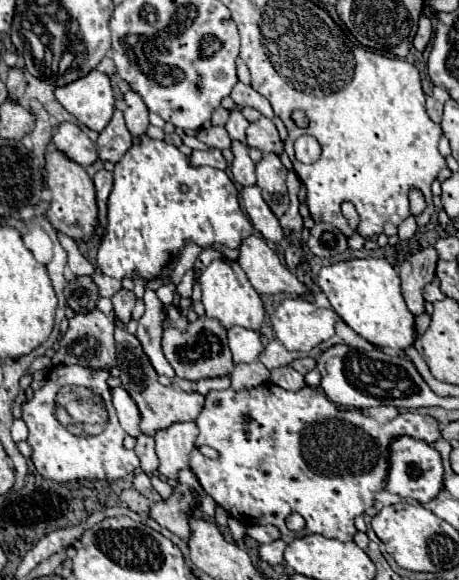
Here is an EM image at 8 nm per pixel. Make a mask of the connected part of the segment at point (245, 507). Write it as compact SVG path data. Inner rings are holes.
M272 383L242 391L210 391L204 397L204 409L198 415L196 425L200 433L194 451L190 453L190 469L198 477L202 489L216 501L216 505L226 509L226 513L240 523L274 525L286 539L320 533L324 537L352 541L358 531L354 527L354 519L376 503L374 493L382 491L386 485L390 443L402 435L414 437L424 443L436 443L440 439L440 427L434 417L400 413L388 423L378 423L374 417L362 415L356 409L340 409L318 389L304 387L292 393ZM202 445L214 447L220 457L204 457L198 449ZM294 511L306 519L306 529L302 529L300 533L292 533L284 523L284 519Z

